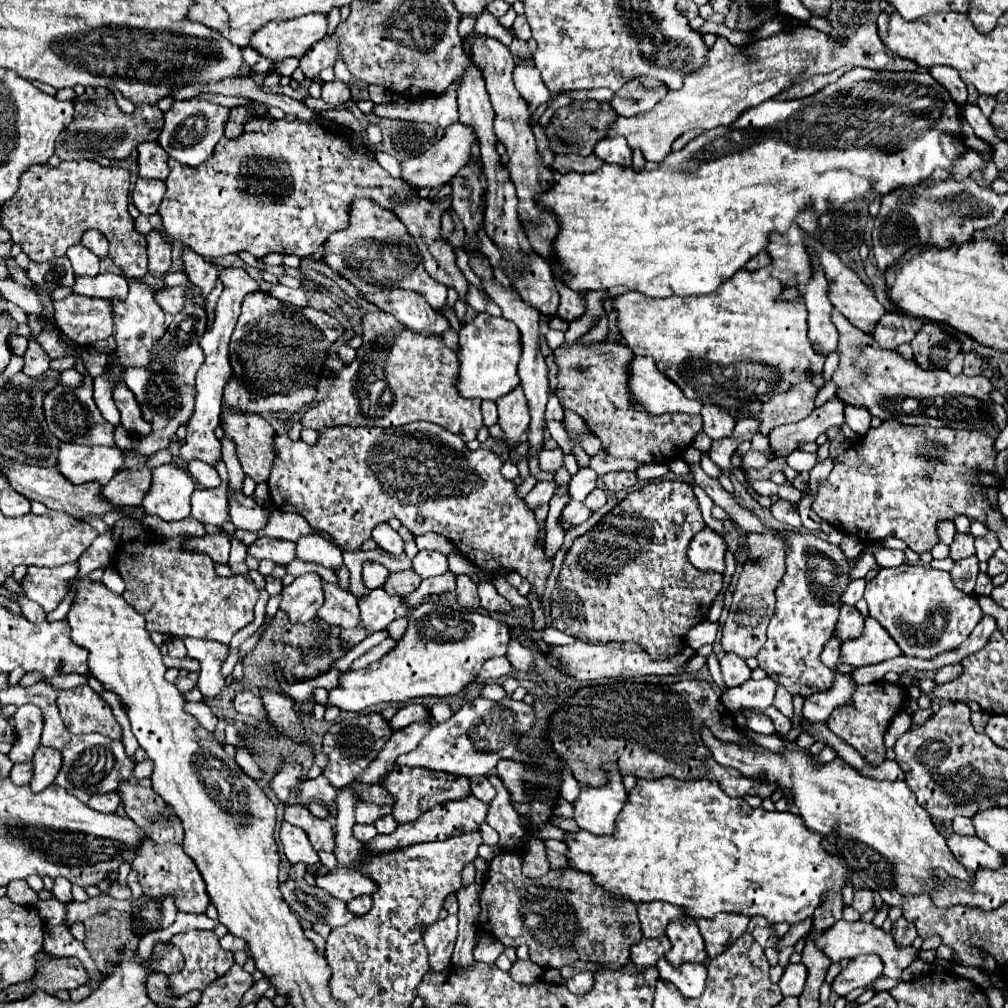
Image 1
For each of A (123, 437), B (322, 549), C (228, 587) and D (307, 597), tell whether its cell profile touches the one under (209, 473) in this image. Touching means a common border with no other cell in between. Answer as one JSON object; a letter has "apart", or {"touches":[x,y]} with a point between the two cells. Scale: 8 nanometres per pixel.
{"A":"apart","B":"apart","C":"apart","D":"apart"}

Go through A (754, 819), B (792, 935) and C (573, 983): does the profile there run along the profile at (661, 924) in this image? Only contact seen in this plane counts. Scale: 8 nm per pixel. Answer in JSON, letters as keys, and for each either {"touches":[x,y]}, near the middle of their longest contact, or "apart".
{"A":{"touches":[668,902]},"B":"apart","C":"apart"}

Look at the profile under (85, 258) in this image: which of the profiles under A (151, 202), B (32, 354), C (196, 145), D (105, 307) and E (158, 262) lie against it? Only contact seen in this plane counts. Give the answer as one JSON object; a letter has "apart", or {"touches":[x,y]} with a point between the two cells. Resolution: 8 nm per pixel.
{"A":"apart","B":"apart","C":"apart","D":"apart","E":"apart"}

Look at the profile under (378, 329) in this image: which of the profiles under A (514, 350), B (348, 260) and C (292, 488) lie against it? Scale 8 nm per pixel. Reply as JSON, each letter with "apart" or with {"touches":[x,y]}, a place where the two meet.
{"A":{"touches":[457,386]},"B":"apart","C":{"touches":[399,425]}}

